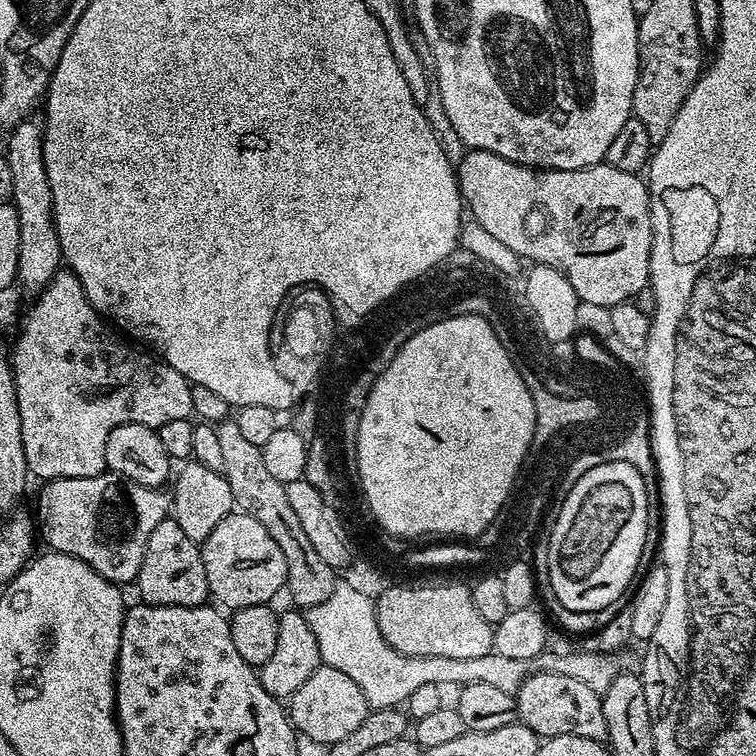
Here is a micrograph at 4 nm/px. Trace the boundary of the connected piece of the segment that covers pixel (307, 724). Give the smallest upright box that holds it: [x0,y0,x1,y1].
[286,666,370,746]

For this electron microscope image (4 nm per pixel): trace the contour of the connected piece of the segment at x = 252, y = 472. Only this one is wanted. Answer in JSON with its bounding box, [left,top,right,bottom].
[215,419,337,610]

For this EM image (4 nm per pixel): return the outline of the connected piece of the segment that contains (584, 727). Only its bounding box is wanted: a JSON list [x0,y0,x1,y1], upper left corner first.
[515,672,607,741]

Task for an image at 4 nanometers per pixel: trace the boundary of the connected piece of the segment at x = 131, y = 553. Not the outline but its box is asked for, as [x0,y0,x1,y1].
[38,470,170,586]

